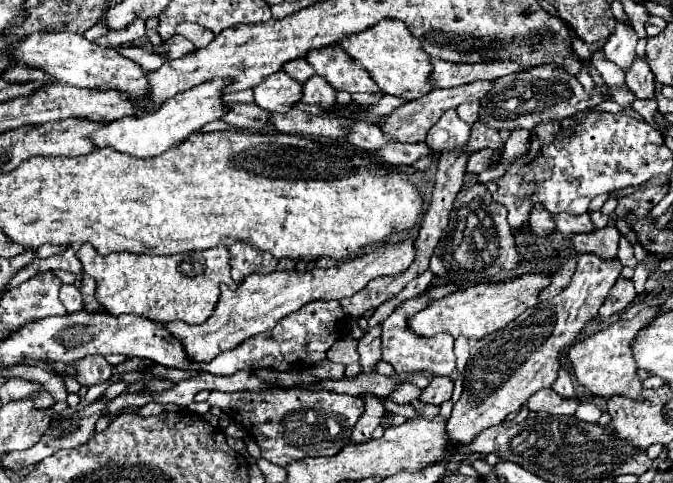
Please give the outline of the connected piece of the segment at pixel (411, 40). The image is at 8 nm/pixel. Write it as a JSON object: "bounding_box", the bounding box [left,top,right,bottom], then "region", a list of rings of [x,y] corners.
{"bounding_box":[341,21,433,101],"region":[[[379,21],[379,25],[347,39],[347,45],[341,47],[371,73],[385,95],[415,101],[433,91],[433,85],[429,87],[429,77],[433,73],[431,57],[423,51],[419,39],[415,39],[401,21]]]}

